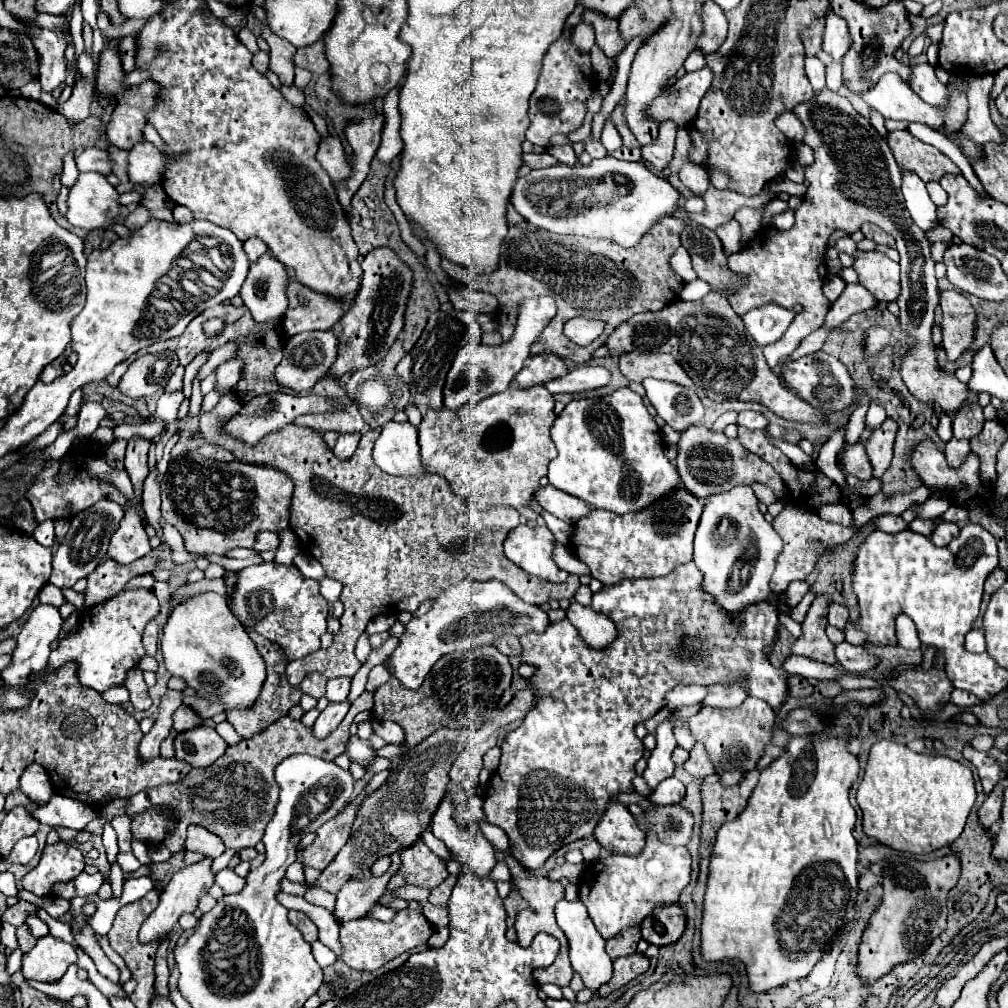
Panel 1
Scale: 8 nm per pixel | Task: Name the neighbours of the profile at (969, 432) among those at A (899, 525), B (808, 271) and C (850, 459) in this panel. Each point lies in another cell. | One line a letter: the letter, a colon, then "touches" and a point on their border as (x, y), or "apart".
A: apart
B: touches (963, 406)
C: apart

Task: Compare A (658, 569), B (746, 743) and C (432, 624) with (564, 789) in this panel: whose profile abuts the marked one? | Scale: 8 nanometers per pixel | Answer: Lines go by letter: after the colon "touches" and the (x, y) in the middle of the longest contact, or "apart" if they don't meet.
A: touches (647, 578)
B: touches (763, 701)
C: touches (535, 632)

